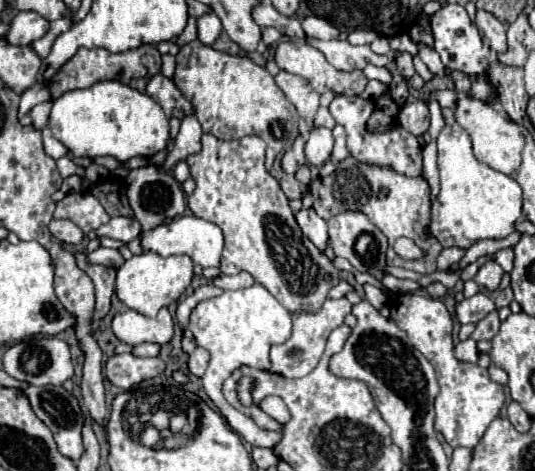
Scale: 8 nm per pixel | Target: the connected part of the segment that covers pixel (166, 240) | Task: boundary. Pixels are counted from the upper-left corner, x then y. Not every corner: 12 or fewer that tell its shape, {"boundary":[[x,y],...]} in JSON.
{"boundary":[[195,215],[141,233],[143,249],[219,267],[223,233]]}

